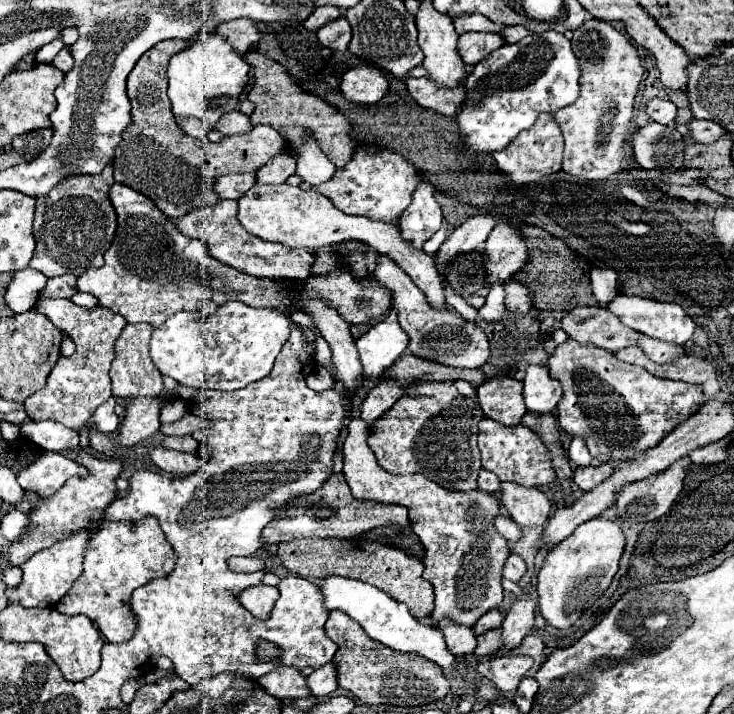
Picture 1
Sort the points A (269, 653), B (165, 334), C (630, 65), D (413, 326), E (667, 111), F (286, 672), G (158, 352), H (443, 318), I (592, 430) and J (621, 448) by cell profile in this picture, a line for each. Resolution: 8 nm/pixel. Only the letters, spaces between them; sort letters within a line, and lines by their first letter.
A
B G
C
D H
E
F
I J

